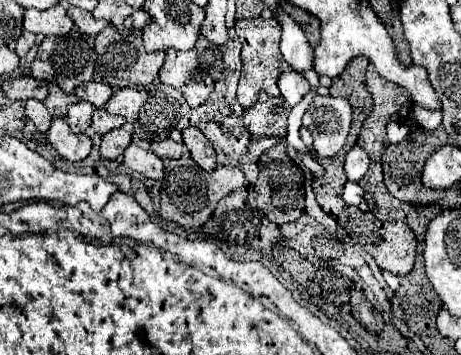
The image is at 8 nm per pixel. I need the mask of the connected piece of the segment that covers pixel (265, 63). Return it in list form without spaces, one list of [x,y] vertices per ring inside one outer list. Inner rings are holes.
[[[252,18],[252,20],[238,20],[236,32],[242,40],[242,74],[238,80],[238,102],[242,108],[250,108],[258,94],[264,90],[268,96],[280,96],[278,90],[278,76],[282,72],[290,72],[290,66],[286,60],[282,60],[282,54],[278,52],[278,40],[280,40],[280,28],[276,20],[264,20],[264,18]]]

